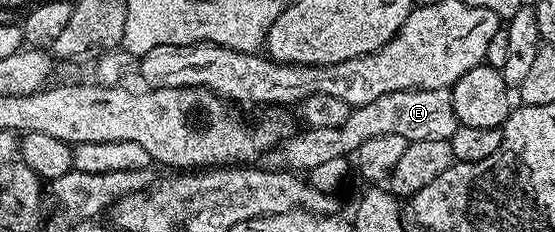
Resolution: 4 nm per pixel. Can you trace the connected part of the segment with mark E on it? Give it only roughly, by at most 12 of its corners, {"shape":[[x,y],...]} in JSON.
{"shape":[[406,89],[304,128],[262,154],[270,170],[309,171],[377,135],[448,140],[445,89]]}

